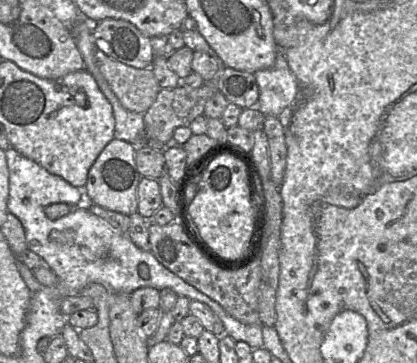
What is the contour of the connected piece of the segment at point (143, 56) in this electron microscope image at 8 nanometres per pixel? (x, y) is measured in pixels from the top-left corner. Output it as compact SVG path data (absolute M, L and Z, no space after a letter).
M113 18L92 24L92 34L98 51L136 69L151 68L156 56L151 41L133 24Z

